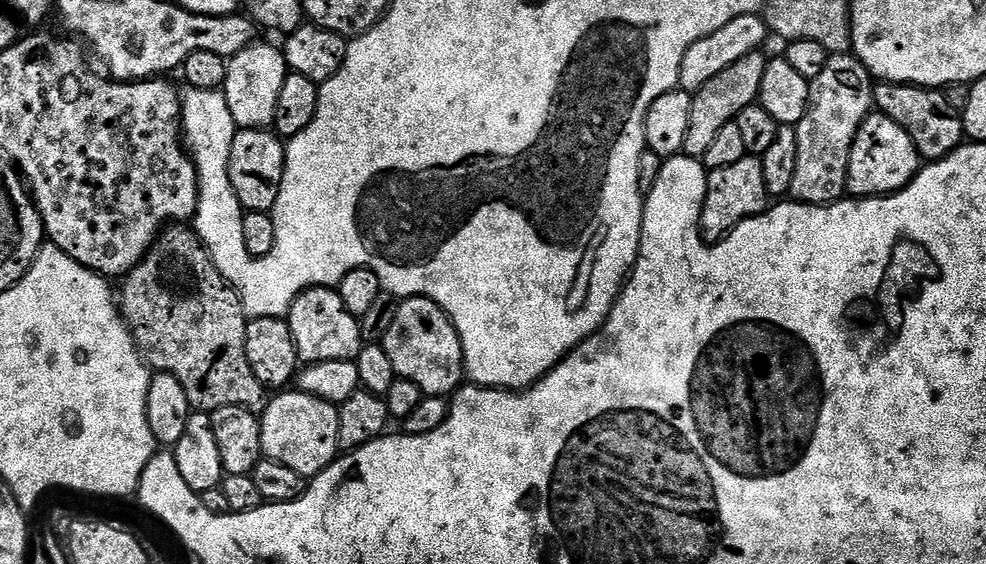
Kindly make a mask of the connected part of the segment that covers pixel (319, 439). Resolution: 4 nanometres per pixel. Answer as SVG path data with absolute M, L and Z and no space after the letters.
M284 390L267 401L260 416L264 456L311 478L332 465L341 451L338 442L338 408L299 390Z

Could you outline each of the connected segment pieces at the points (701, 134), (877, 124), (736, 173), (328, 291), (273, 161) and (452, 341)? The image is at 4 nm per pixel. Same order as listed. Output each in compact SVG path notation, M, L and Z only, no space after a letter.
M763 51L746 54L746 58L738 58L734 66L726 66L718 78L710 78L702 90L692 97L690 106L690 127L686 130L686 142L683 155L703 158L706 150L714 143L714 138L722 130L722 126L733 123L746 106L757 103L762 90L762 74L766 74L769 57Z
M870 114L862 122L850 150L848 192L856 198L890 196L903 190L921 167L922 157L914 142L910 142L910 134L888 116Z
M746 155L742 162L733 162L730 166L711 169L707 173L708 185L702 188L704 202L700 205L700 235L708 242L719 242L739 224L751 216L761 216L770 207L770 197L766 190L766 178L762 178L762 162L758 156Z
M335 287L307 288L290 306L286 319L298 354L305 365L355 360L360 353L361 321L354 314L350 314L350 310L346 310L346 302L342 302L340 293Z
M242 128L232 136L228 155L230 186L245 212L271 213L278 202L284 177L286 144L275 131L267 128Z
M409 296L394 314L394 326L382 341L397 377L414 382L425 396L447 397L465 383L464 351L460 335L452 325L448 313L443 312L433 300L425 296Z

